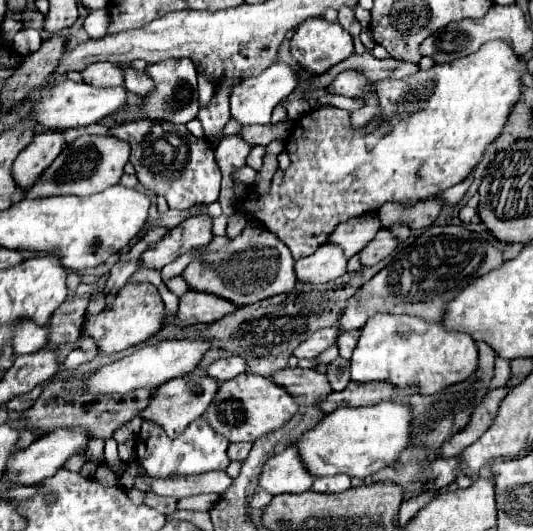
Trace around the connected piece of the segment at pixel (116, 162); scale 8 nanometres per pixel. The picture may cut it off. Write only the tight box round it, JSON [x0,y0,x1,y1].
[25,134,129,198]

